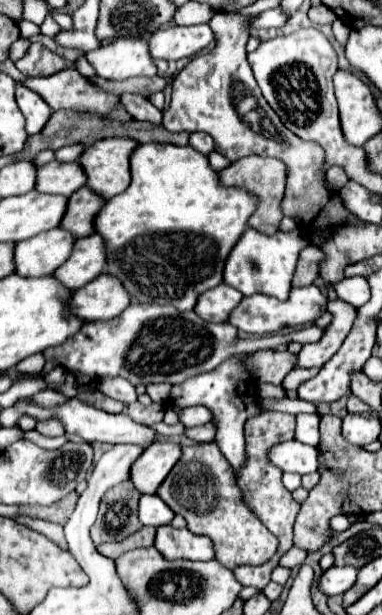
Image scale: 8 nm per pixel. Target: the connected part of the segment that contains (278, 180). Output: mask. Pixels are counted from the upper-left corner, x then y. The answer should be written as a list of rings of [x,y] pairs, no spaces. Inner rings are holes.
[[[249,155],[243,157],[239,161],[235,161],[231,167],[221,171],[221,183],[225,185],[241,185],[245,189],[249,189],[251,193],[255,193],[259,197],[259,207],[255,211],[255,215],[249,219],[249,227],[265,233],[265,235],[273,235],[279,229],[279,223],[283,219],[283,211],[281,211],[281,201],[285,195],[285,183],[287,183],[287,165],[281,163],[279,159],[271,159],[271,157],[259,157],[259,155]]]

